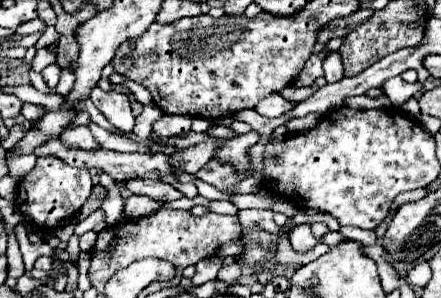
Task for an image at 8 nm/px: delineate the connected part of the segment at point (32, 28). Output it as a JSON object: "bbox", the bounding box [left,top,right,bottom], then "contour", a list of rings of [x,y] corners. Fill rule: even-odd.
{"bbox":[17,18,45,36],"contour":[[[35,18],[35,20],[29,20],[29,22],[21,24],[21,26],[17,28],[17,36],[25,36],[25,34],[37,34],[37,32],[41,32],[43,28],[45,28],[45,22],[43,22],[41,18]]]}

